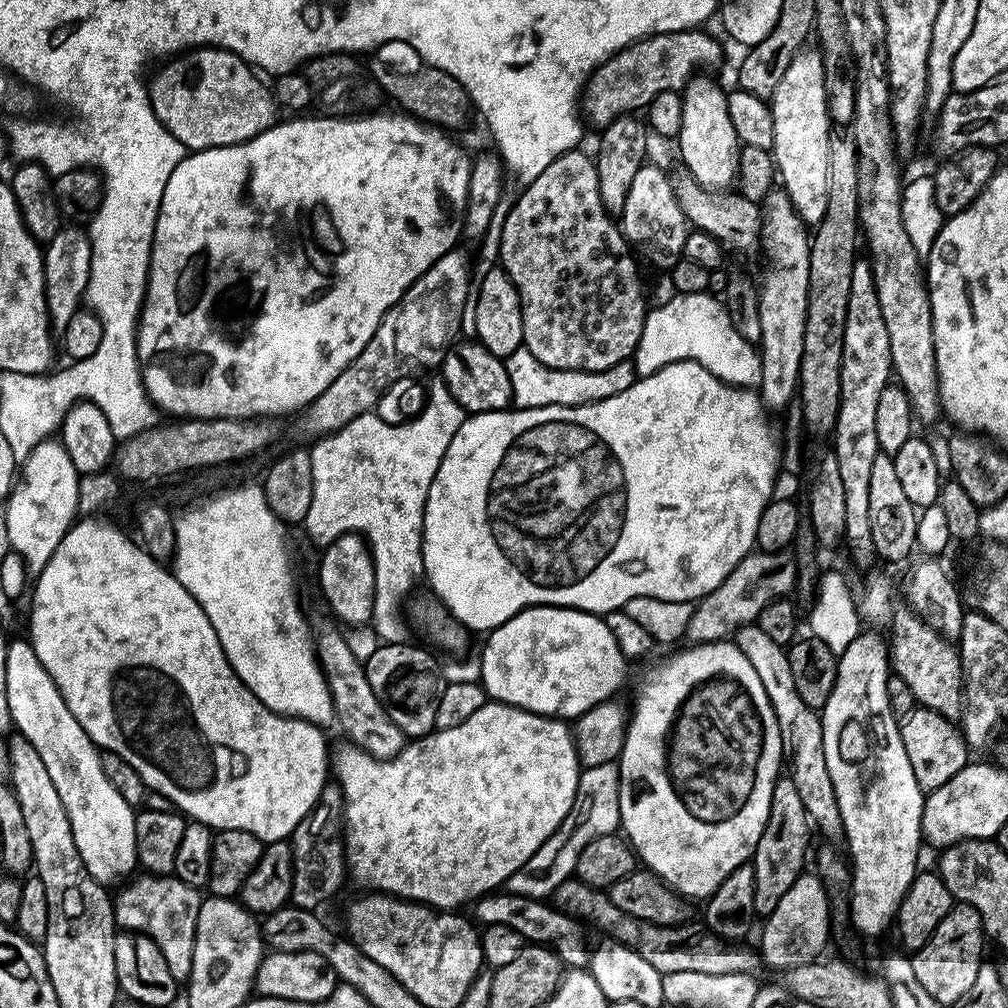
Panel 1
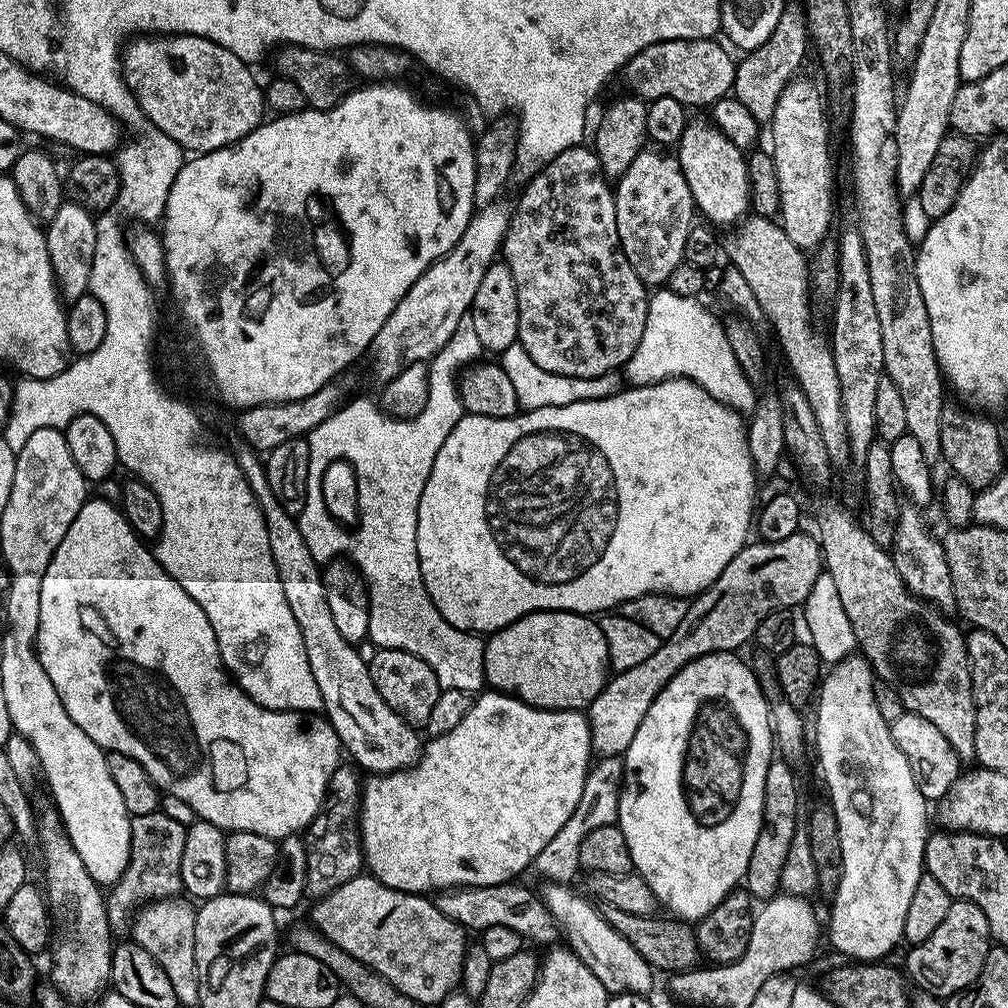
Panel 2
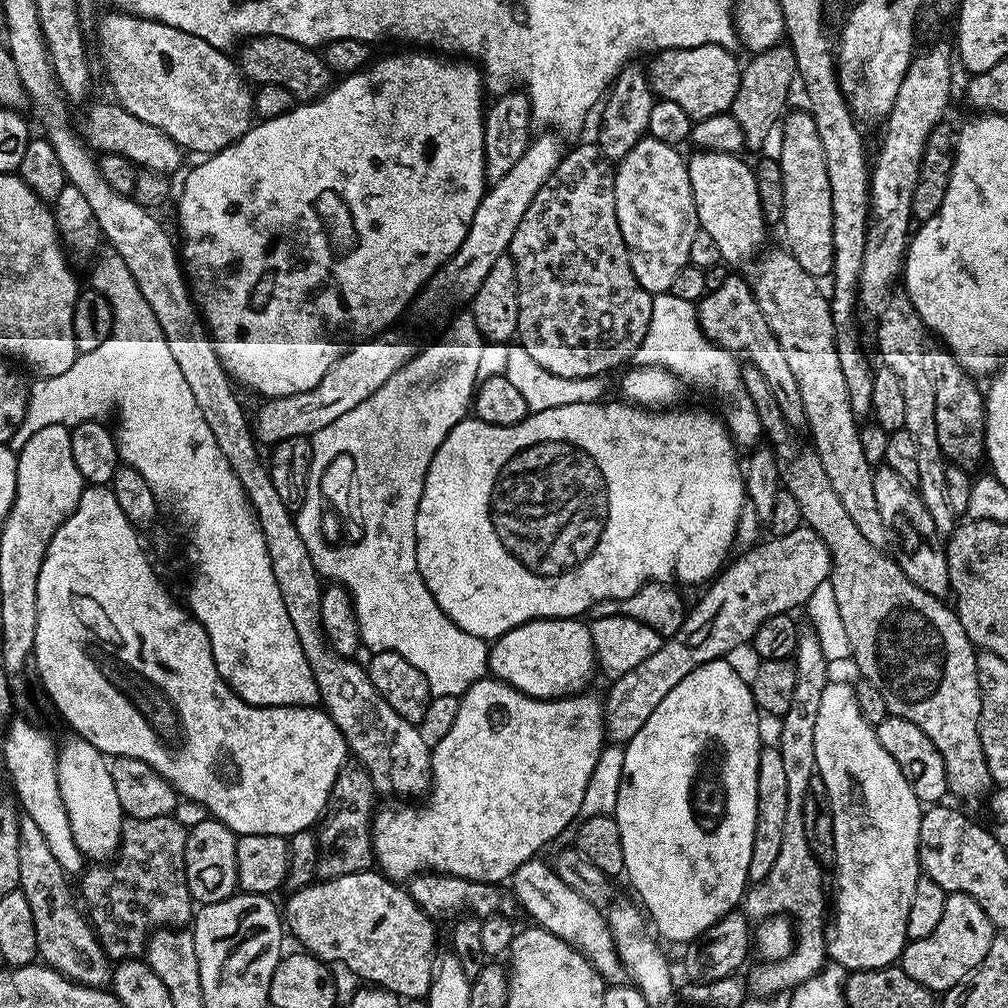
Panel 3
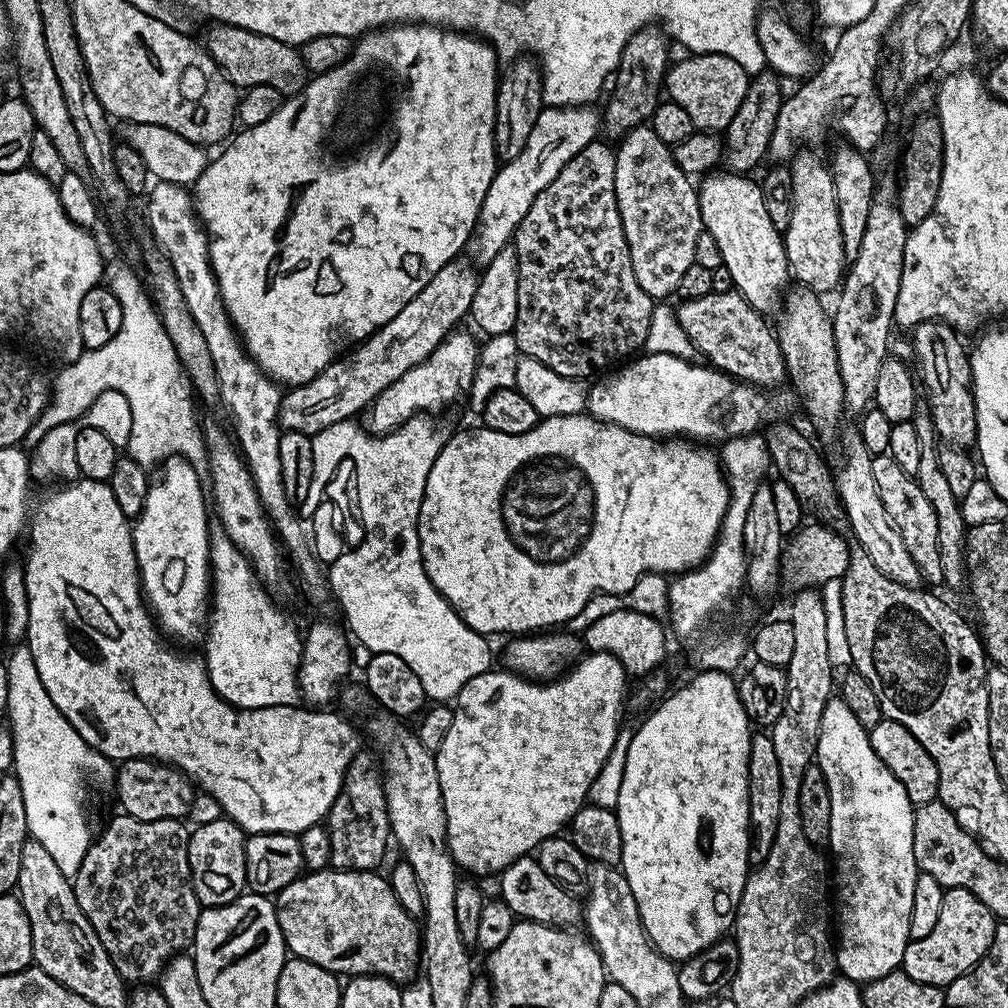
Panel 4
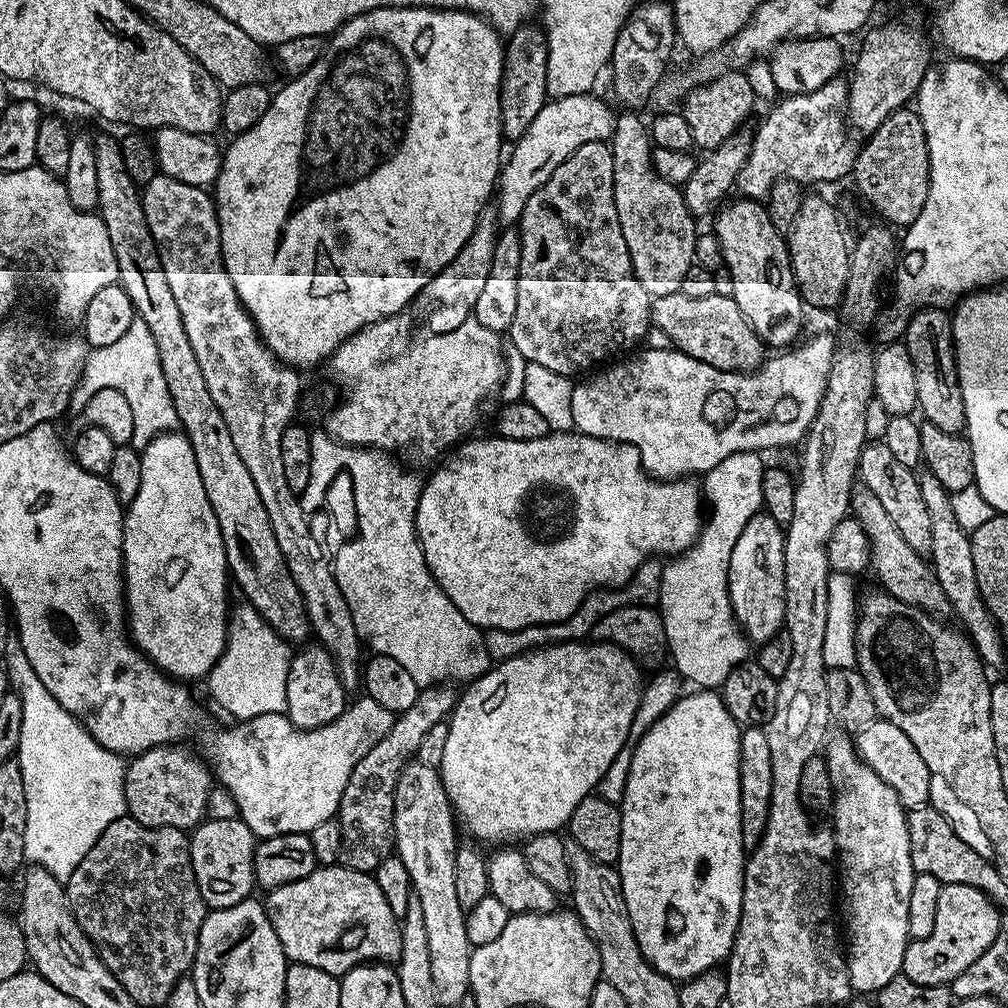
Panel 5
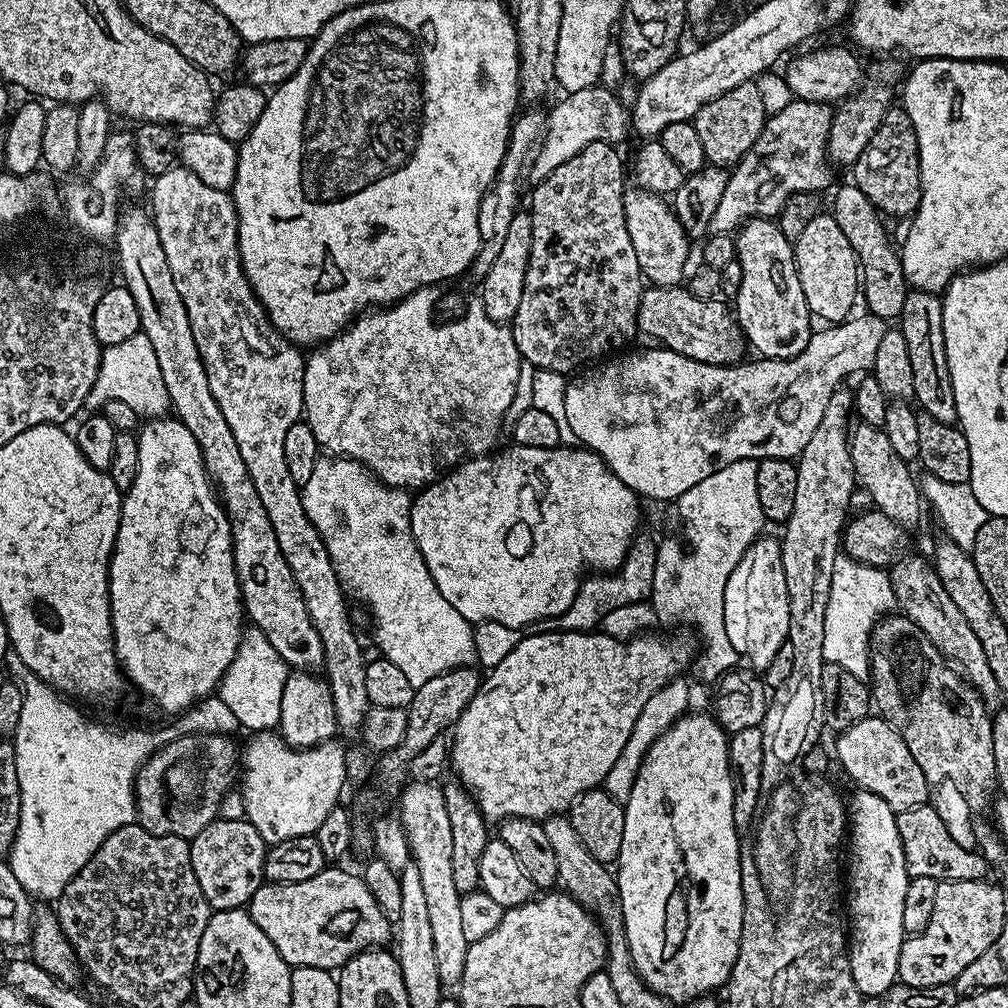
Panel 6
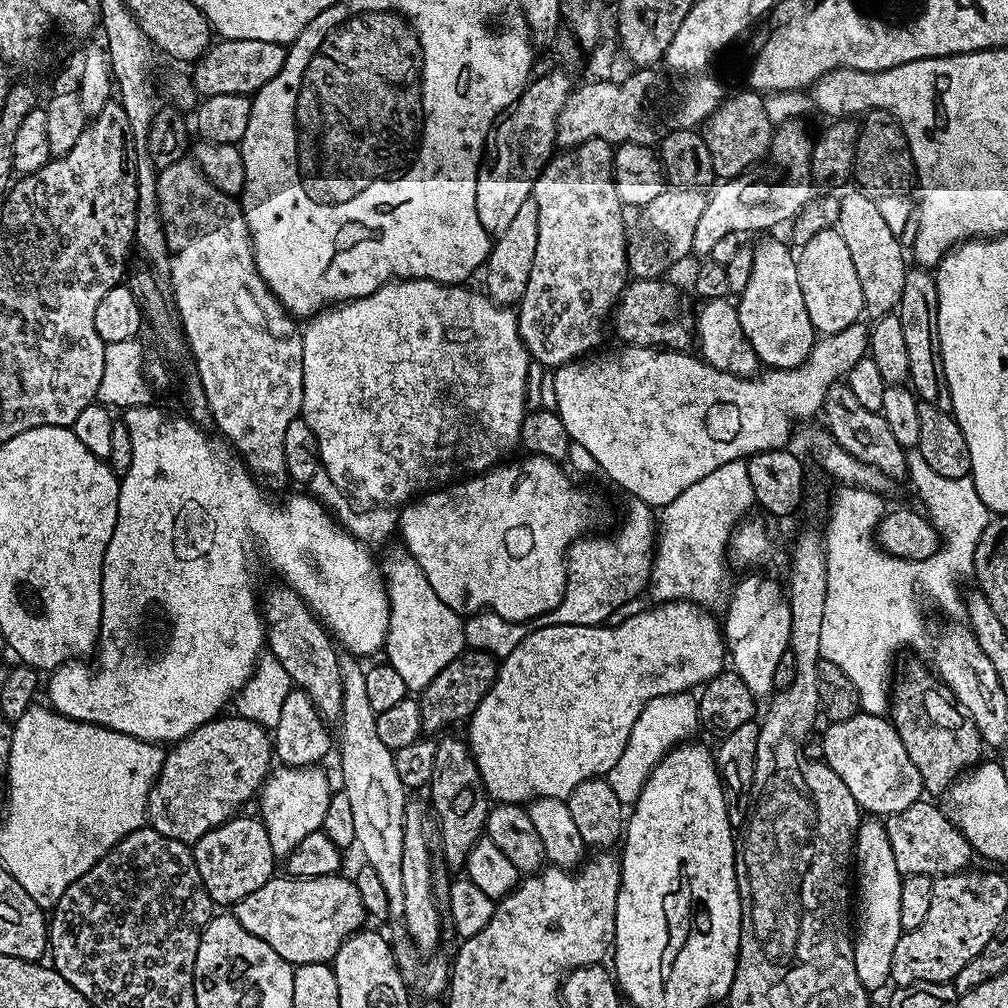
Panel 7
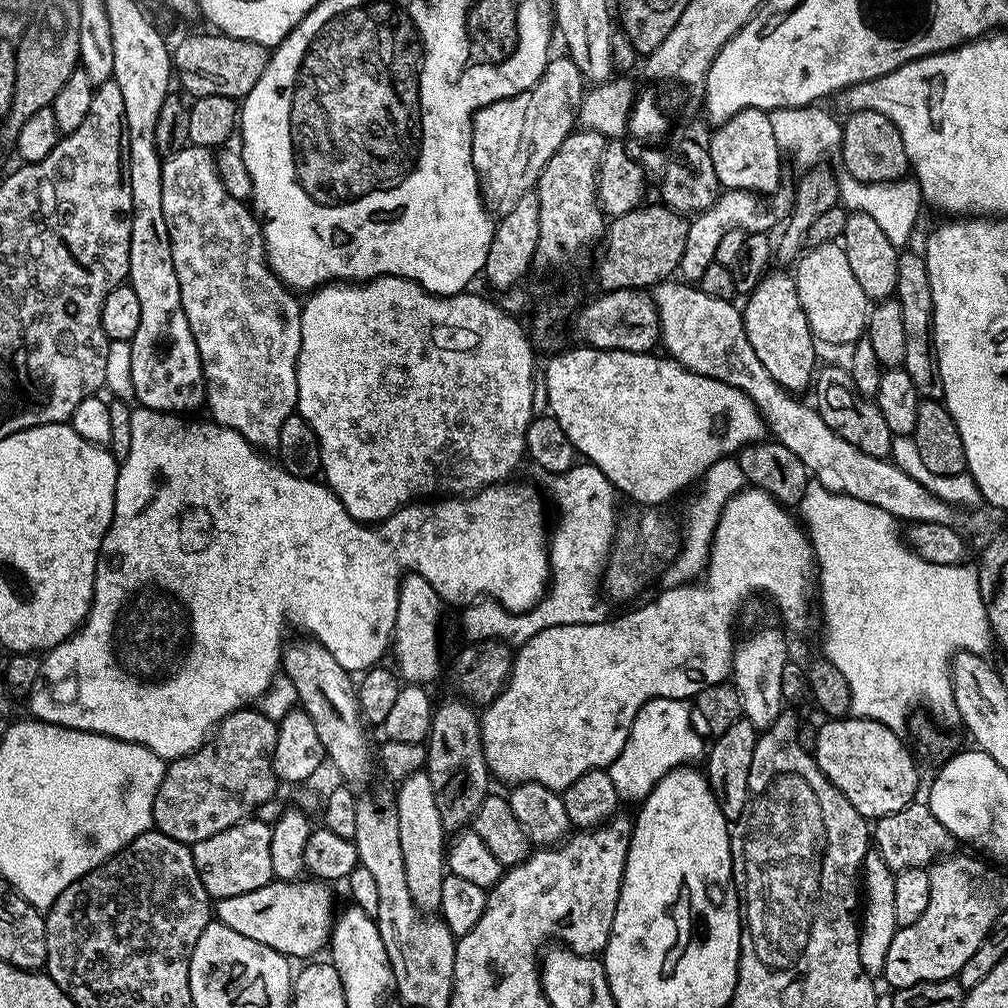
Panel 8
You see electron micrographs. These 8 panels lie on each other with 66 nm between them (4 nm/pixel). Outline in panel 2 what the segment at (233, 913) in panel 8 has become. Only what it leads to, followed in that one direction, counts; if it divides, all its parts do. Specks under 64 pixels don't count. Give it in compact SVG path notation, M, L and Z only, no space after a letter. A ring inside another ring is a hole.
M361 874L338 886L330 894L311 905L310 924L321 932L334 946L352 955L358 962L372 968L382 978L388 980L402 995L409 996L423 1006L439 1006L459 981L464 966L464 951L469 941L464 940L465 929L455 924L427 895L394 890L378 882L370 874Z

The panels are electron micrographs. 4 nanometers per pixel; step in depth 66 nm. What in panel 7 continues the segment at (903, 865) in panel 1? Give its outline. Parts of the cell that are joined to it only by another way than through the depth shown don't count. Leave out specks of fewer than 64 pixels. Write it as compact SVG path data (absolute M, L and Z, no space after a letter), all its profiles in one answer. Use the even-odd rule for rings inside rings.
M874 818L865 819L856 836L854 858L856 933L853 937L854 964L859 981L869 992L888 984L892 972L894 948L903 932L899 921L903 876L895 865L889 836L884 824Z

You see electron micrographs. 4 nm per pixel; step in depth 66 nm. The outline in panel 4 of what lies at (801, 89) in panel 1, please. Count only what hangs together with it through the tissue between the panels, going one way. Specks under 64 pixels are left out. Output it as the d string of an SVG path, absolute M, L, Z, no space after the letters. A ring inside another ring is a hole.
M800 150L790 161L792 173L792 214L790 226L782 234L784 237L784 249L788 259L788 267L791 275L796 276L803 287L809 288L817 294L824 292L835 293L839 289L846 271L844 259L844 243L842 242L842 226L838 226L838 202L834 190L834 178L831 171L815 156L815 151Z

